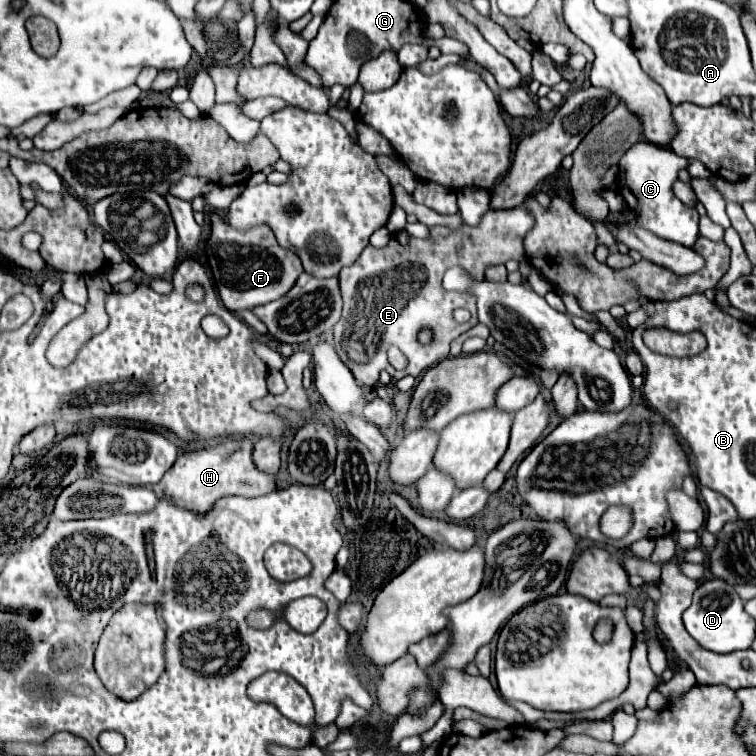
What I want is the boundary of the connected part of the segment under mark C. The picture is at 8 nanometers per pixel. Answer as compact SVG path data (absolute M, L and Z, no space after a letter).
M641 141L633 145L619 161L619 193L623 195L625 203L635 209L637 223L641 227L655 233L657 237L679 241L681 245L691 247L699 235L699 213L695 207L683 205L671 189L677 181L677 171L687 165L687 157L677 157L677 153L671 149Z

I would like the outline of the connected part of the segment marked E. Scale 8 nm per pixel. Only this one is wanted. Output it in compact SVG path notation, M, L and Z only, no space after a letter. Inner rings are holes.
M513 207L505 211L495 211L489 209L485 217L481 217L481 225L469 227L461 225L459 229L449 229L449 227L429 227L429 235L425 239L411 237L405 231L397 231L391 241L377 249L373 245L367 245L363 253L359 255L359 261L353 265L341 269L339 273L339 287L341 287L341 297L343 297L343 313L337 325L333 327L333 345L341 361L351 369L353 377L357 379L359 385L363 387L373 387L379 381L381 371L387 371L393 379L401 379L405 375L419 377L425 369L437 365L439 361L449 357L449 343L477 325L477 309L473 301L473 293L457 293L457 291L445 291L441 285L443 273L449 267L463 267L471 277L485 277L485 269L489 265L499 265L507 263L509 259L523 261L525 259L525 249L523 249L523 237L525 233L533 227L533 217L527 213L525 207ZM465 307L471 313L471 319L467 323L457 323L453 319L453 311ZM427 327L433 333L433 341L429 345L421 345L417 341L417 333ZM391 345L397 345L407 357L409 357L409 369L397 371L391 367L387 359L387 349Z

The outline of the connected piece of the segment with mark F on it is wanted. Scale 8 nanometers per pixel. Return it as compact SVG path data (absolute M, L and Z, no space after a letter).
M217 211L211 213L211 235L205 241L203 251L217 285L217 295L233 313L283 297L303 273L299 257L293 251L279 247L273 231L267 225L251 227L249 231L241 233L233 229Z

